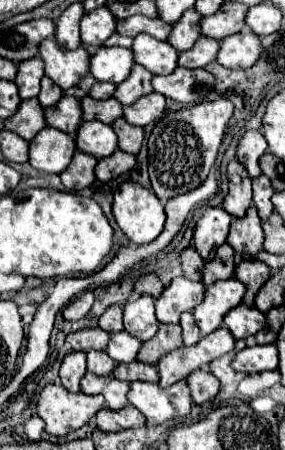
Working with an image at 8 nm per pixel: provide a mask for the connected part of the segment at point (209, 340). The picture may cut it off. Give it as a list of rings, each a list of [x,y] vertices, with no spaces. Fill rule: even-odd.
[[[223,326],[211,332],[209,336],[201,338],[195,346],[181,346],[177,350],[171,350],[169,354],[163,354],[157,362],[159,366],[159,384],[171,386],[173,382],[185,380],[187,374],[193,370],[199,370],[201,366],[209,364],[211,360],[231,352],[235,346],[235,338],[231,332]]]

